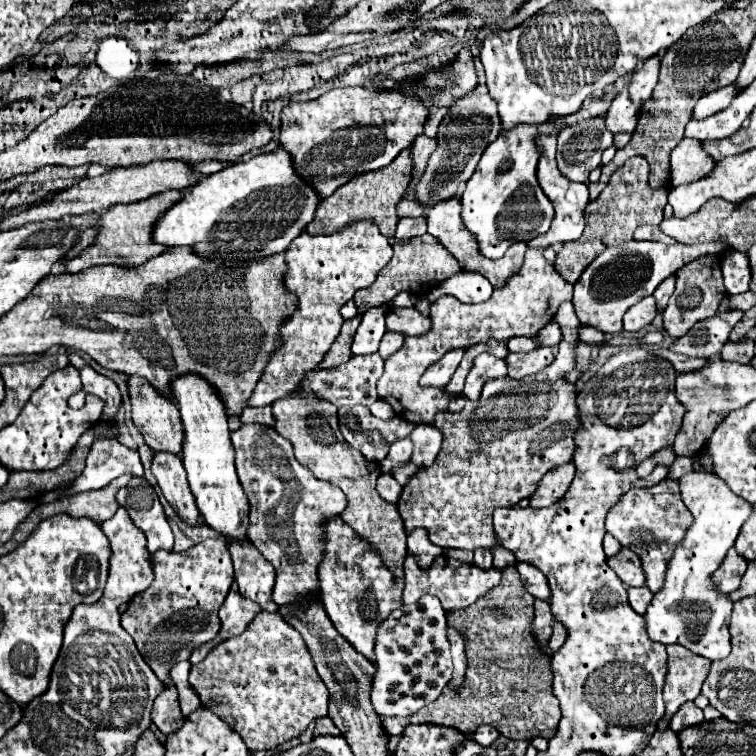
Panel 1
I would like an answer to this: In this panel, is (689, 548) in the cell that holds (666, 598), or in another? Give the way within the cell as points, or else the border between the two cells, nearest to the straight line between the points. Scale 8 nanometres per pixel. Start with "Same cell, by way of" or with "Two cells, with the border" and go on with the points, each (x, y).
Same cell, by way of (676, 594), (680, 563)

